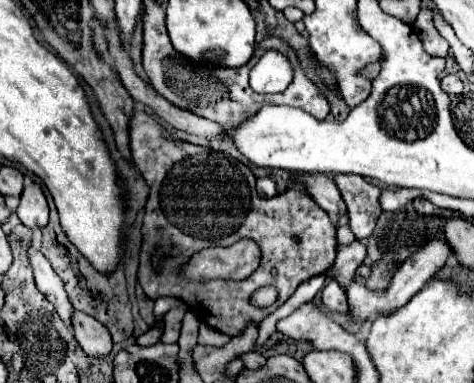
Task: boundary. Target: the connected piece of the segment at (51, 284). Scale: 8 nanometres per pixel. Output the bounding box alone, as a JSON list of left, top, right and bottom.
[27,251,73,325]

